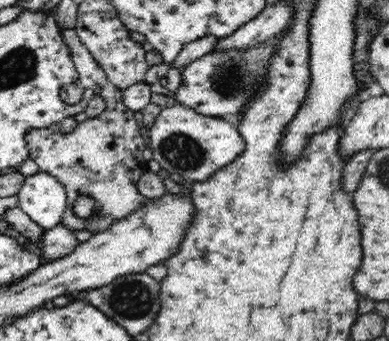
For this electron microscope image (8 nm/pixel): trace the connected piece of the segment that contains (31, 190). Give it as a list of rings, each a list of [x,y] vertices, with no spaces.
[[[38,171],[24,179],[19,191],[19,208],[44,230],[62,224],[66,192],[52,175]]]

